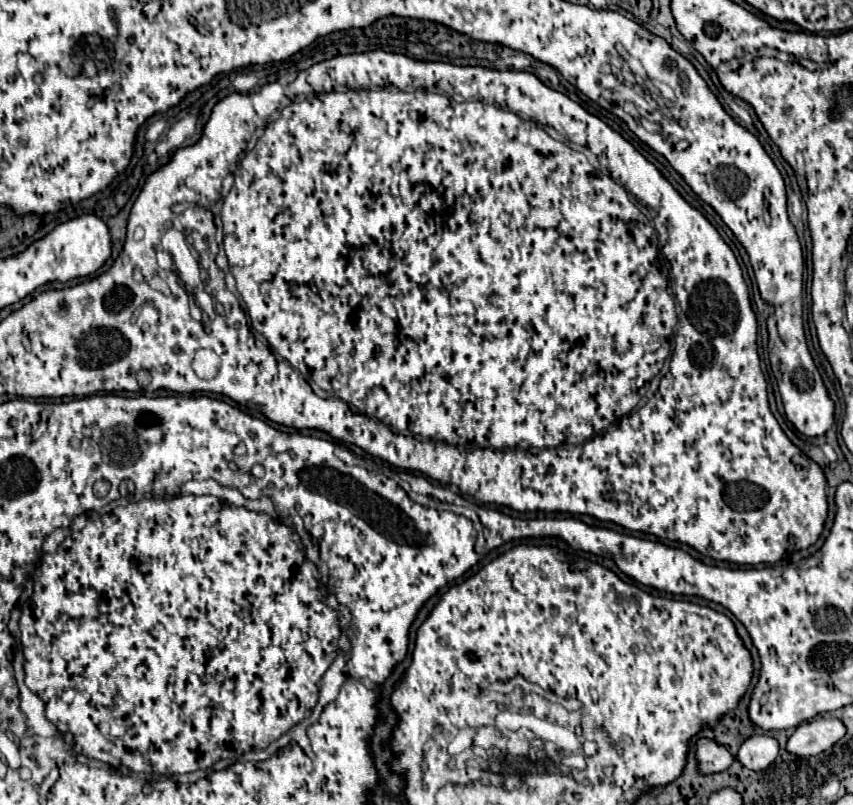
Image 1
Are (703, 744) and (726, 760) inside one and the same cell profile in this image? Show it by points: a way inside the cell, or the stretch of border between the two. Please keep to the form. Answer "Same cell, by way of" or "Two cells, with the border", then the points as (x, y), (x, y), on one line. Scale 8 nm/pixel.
Same cell, by way of (715, 751)

